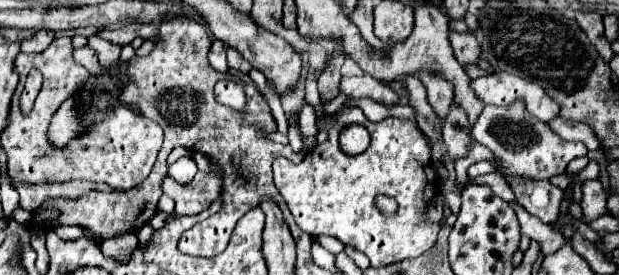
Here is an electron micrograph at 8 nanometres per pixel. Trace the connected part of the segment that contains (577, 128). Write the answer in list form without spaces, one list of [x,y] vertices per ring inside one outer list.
[[[555,119],[551,123],[553,131],[557,131],[561,137],[569,139],[569,141],[581,141],[587,145],[589,151],[595,151],[601,147],[599,139],[595,139],[597,135],[593,133],[591,127],[587,127],[585,123],[573,123],[573,121],[567,121],[567,119]]]

